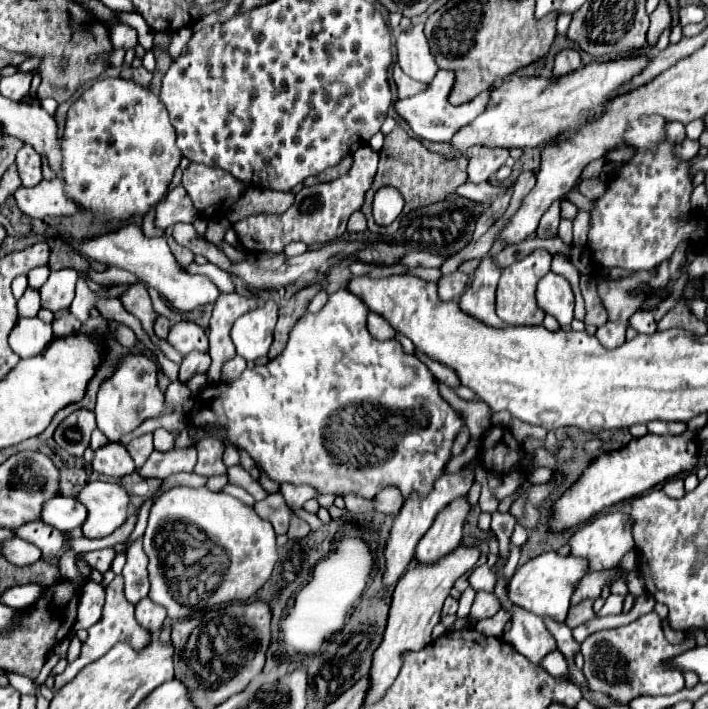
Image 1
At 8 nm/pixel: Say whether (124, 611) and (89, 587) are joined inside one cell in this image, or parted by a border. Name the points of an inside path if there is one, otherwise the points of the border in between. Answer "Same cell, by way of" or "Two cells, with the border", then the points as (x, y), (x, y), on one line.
Two cells, with the border (88, 629), (90, 629), (90, 626), (93, 626), (101, 618), (106, 597), (105, 588)

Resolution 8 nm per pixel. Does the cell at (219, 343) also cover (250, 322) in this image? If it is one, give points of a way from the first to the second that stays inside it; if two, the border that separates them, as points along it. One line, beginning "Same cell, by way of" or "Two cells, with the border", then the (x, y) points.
Two cells, with the border (237, 355), (235, 344), (232, 342), (231, 337), (232, 326), (239, 317), (257, 308), (259, 302)

